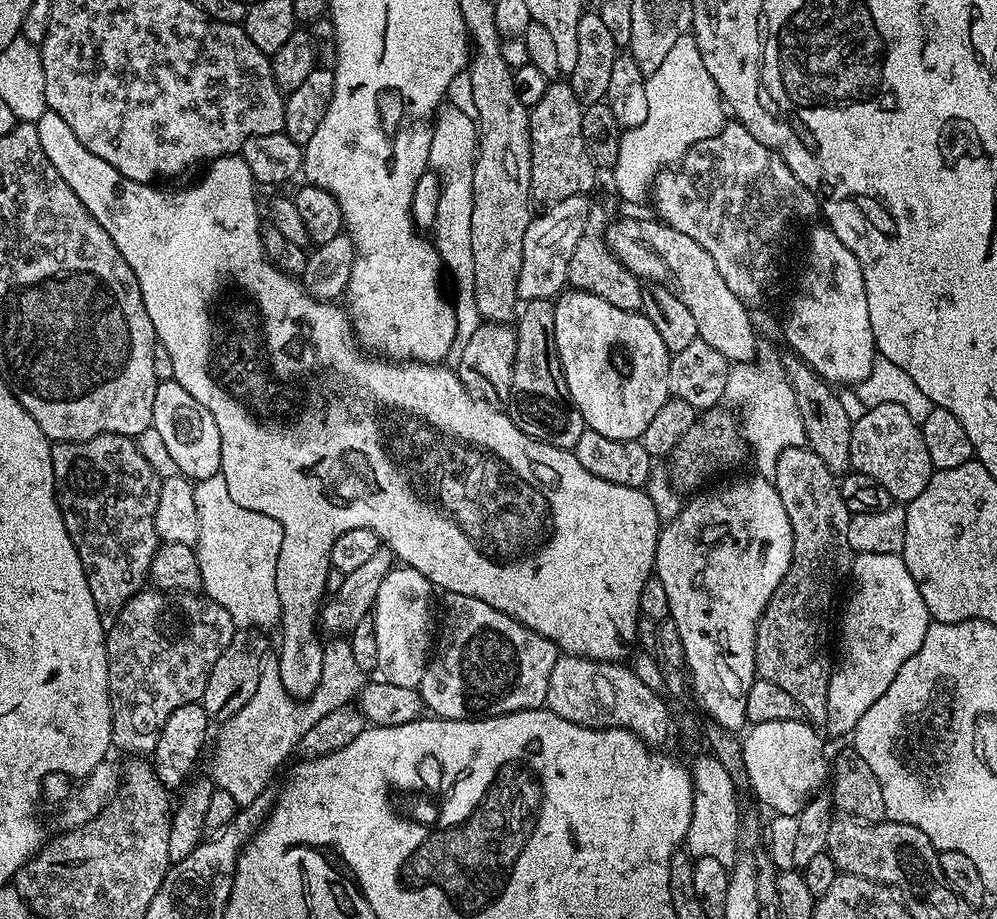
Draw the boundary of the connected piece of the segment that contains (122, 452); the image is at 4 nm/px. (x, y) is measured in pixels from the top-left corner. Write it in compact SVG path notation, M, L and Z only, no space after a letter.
M98 434L89 440L53 443L52 465L56 501L62 522L66 522L66 534L70 534L74 550L78 550L82 570L90 586L90 595L94 598L94 606L98 606L98 618L107 630L114 626L122 606L126 606L129 598L141 591L149 579L152 555L158 544L154 510L158 510L161 477L157 476L150 462L142 458L142 450L138 450L135 439L122 434Z

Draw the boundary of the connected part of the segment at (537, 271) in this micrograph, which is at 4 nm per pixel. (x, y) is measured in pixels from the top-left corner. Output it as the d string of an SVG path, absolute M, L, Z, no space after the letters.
M587 195L575 196L574 198L562 198L562 202L549 204L541 214L533 215L530 226L526 230L526 238L522 242L522 270L518 274L518 297L521 301L529 300L552 300L559 297L565 291L568 275L566 269L570 267L570 258L574 255L574 246L584 233L584 227L588 221L590 200Z

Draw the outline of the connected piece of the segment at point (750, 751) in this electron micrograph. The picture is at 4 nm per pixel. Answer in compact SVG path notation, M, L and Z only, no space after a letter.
M787 720L786 722L762 722L747 729L748 737L743 737L744 761L748 771L747 787L768 808L773 808L775 815L797 817L800 811L812 801L813 796L825 787L830 776L830 760L824 757L824 744L820 741L817 729L804 720Z

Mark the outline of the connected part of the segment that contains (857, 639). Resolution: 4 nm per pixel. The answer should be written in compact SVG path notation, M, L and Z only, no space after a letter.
M859 554L853 559L852 589L840 616L840 657L834 660L826 694L826 729L832 736L851 737L862 714L886 694L898 670L922 646L930 617L918 585L906 570L903 555Z

